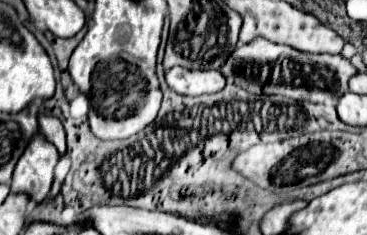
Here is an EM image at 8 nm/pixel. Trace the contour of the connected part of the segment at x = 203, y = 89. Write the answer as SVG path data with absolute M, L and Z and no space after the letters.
M175 66L165 72L167 84L185 96L201 96L219 92L225 86L225 78L219 70L189 70L183 66Z

